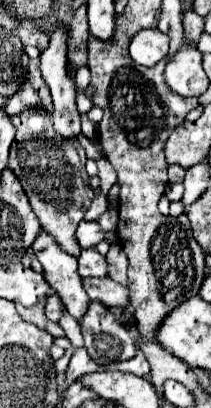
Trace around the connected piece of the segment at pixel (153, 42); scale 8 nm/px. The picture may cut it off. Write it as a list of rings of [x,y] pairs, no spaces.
[[[144,29],[130,43],[130,57],[144,67],[156,65],[168,55],[168,35],[158,29]]]

